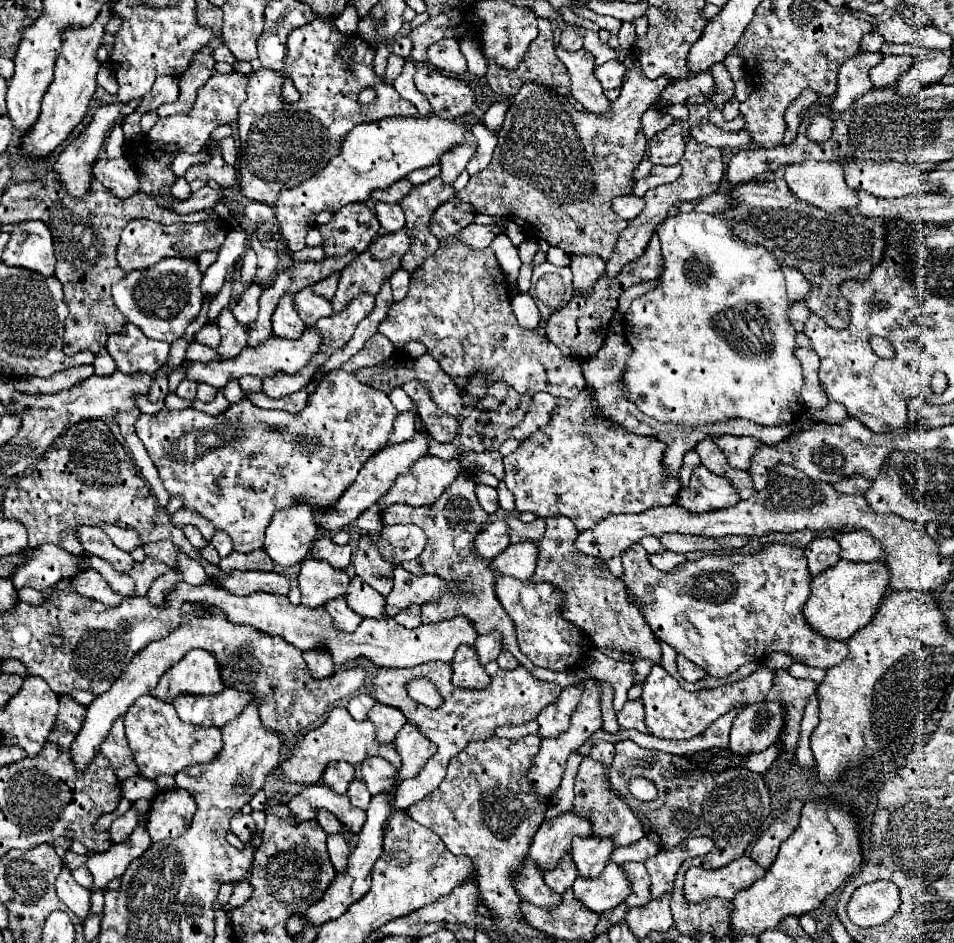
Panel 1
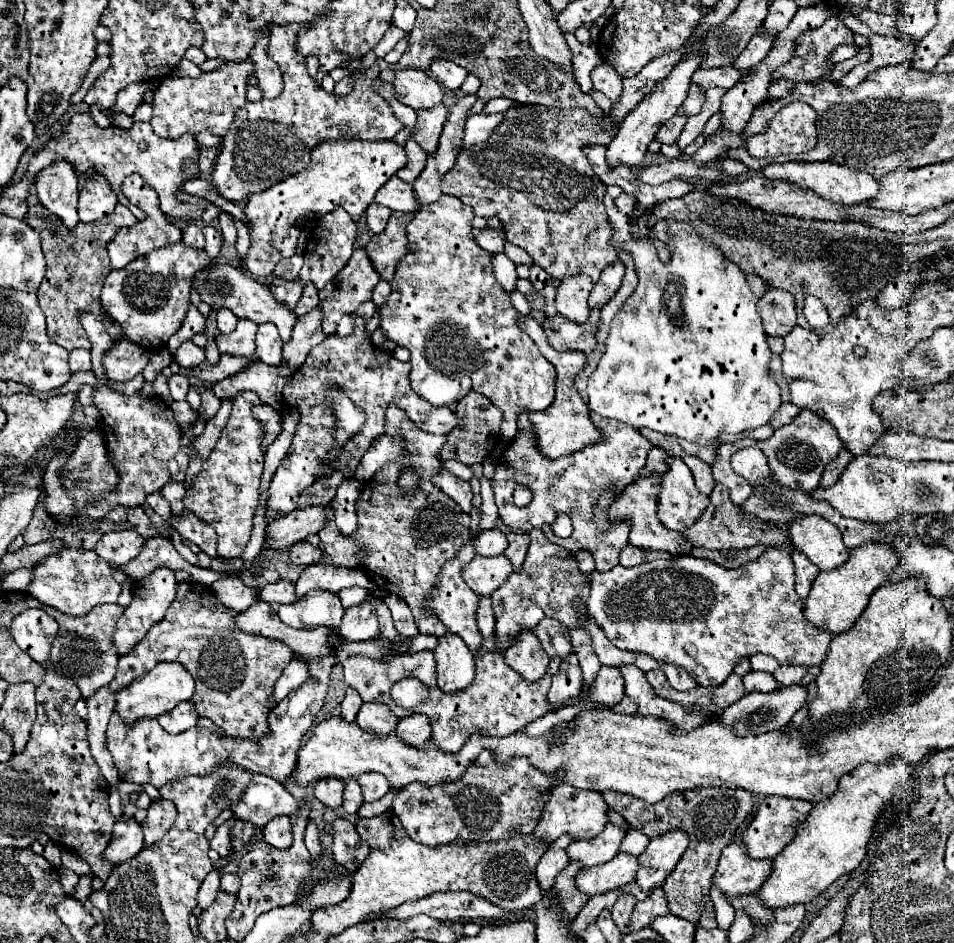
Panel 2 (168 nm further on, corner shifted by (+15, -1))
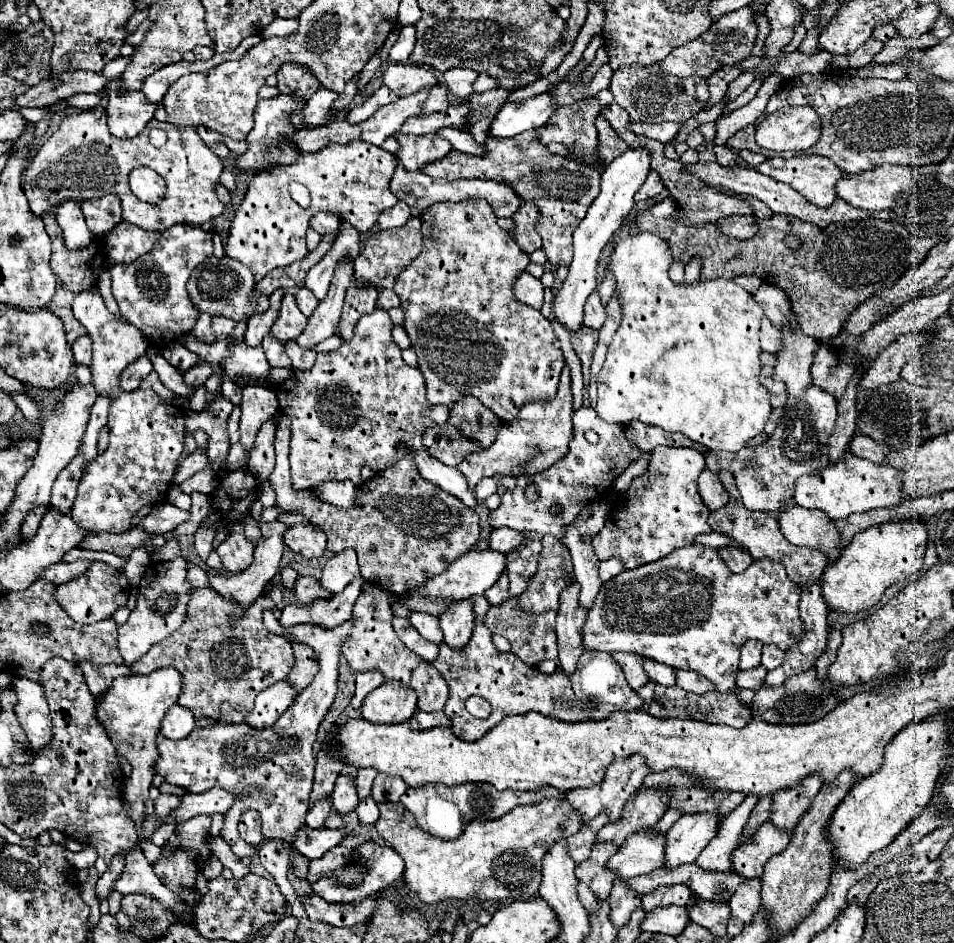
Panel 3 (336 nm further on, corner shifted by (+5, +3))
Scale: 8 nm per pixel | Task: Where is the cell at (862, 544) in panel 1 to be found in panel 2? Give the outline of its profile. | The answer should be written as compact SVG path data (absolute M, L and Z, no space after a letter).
M806 515L788 525L790 539L818 569L830 571L848 559L840 531L820 515Z

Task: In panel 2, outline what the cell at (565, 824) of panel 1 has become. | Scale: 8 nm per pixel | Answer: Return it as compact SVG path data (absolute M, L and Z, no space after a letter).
M564 783L554 787L552 795L550 795L550 801L544 807L542 819L540 819L534 835L542 841L548 841L548 843L556 841L564 833L570 833L576 839L594 839L604 829L604 825L608 823L610 805L602 797L604 797L602 793L580 791L580 789L574 789L574 787L564 785Z

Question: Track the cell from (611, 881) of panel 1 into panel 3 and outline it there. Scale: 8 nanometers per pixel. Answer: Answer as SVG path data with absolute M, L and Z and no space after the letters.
M640 831L640 835L630 835L624 847L620 847L618 853L608 859L606 867L614 871L620 879L646 875L662 867L662 839L664 835L654 837L652 831Z

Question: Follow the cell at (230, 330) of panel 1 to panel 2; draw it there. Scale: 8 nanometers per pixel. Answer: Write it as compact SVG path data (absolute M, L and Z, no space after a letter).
M238 321L236 329L228 335L218 335L216 345L220 353L228 355L254 355L254 337L256 337L258 325L252 321Z

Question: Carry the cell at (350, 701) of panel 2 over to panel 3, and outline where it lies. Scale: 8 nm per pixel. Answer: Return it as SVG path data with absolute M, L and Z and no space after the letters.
M366 671L366 673L358 673L356 675L356 695L354 695L354 699L352 699L352 707L354 709L360 709L362 707L362 701L366 699L366 695L372 691L372 689L376 689L376 687L380 687L384 683L384 679L382 679L382 675L378 675L376 671Z

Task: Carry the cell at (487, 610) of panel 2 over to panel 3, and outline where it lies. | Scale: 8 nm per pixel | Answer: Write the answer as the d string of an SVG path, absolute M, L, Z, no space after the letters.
M502 573L502 579L500 579L498 583L494 583L494 587L490 587L490 589L484 593L484 597L486 597L492 605L500 605L500 603L504 603L504 601L510 597L508 585L510 585L510 581L508 581L506 573Z

